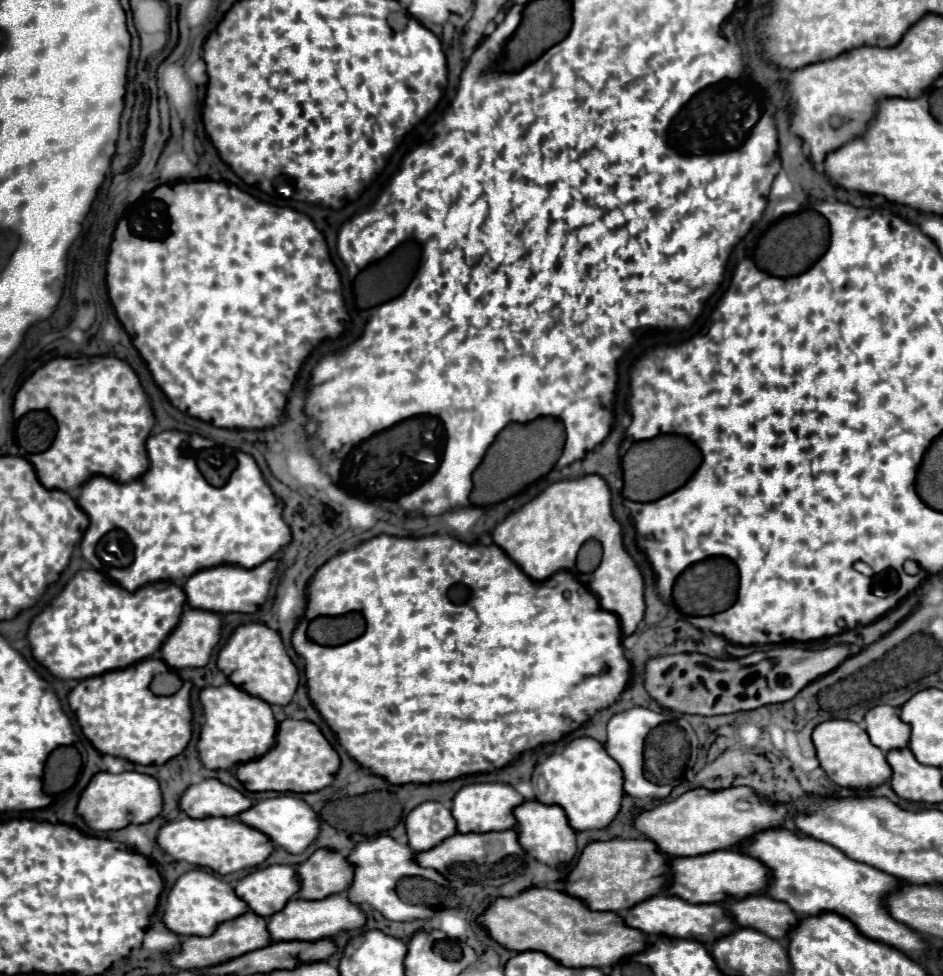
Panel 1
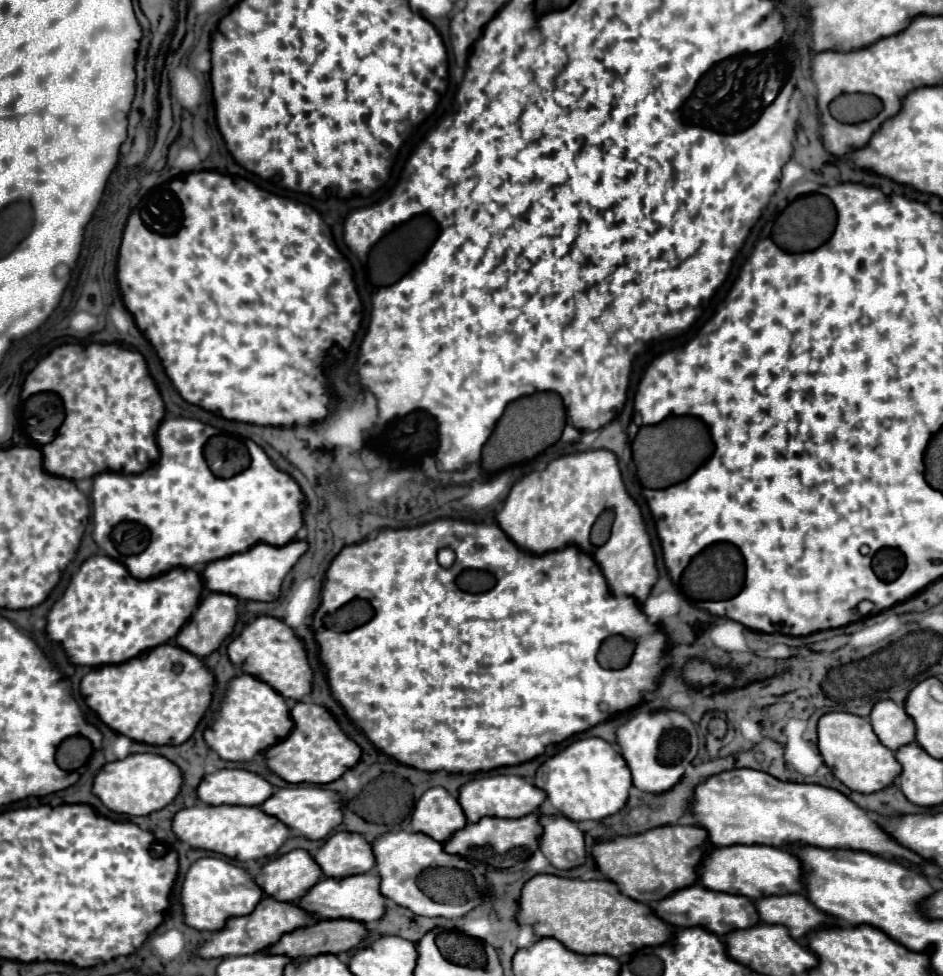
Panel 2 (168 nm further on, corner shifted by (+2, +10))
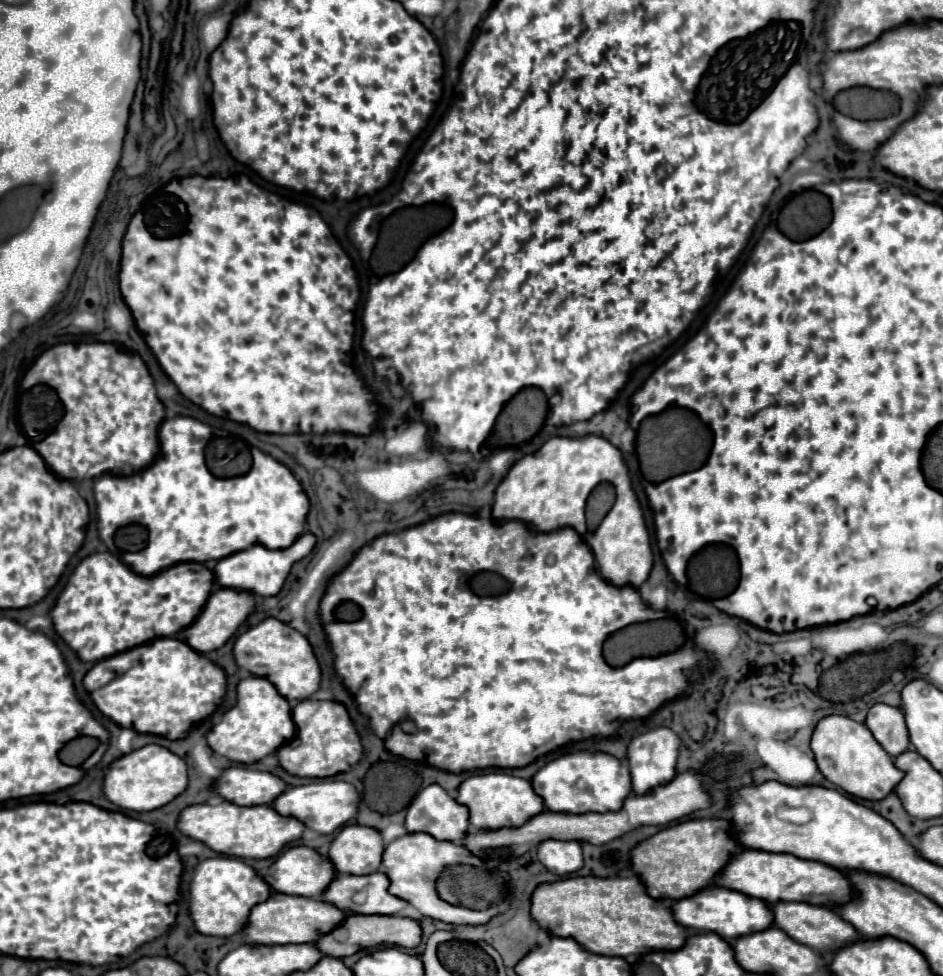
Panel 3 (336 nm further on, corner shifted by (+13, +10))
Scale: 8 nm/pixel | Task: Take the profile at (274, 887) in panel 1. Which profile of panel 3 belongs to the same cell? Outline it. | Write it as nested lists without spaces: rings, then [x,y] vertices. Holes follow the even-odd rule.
[[[306,846],[288,848],[262,876],[266,884],[282,894],[316,898],[336,876],[330,862]]]

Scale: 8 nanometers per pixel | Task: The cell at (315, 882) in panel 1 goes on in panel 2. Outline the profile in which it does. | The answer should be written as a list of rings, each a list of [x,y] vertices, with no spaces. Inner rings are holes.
[[[335,832],[315,854],[315,860],[323,868],[323,874],[331,878],[365,874],[375,868],[371,842],[367,842],[361,834],[351,832]]]

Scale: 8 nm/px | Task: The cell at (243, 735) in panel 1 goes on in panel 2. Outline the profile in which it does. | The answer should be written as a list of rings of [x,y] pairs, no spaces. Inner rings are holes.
[[[243,674],[235,678],[229,686],[229,692],[221,704],[219,718],[205,730],[203,738],[223,760],[249,762],[257,754],[267,752],[271,746],[279,744],[289,736],[293,720],[289,716],[289,706],[281,694],[277,694],[267,682],[261,682],[255,676]]]

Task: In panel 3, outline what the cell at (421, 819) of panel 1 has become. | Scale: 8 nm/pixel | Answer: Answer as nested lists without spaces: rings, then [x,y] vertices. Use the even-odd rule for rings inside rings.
[[[430,784],[412,800],[406,814],[408,832],[426,832],[436,840],[460,842],[468,830],[468,810],[446,794],[438,784]]]

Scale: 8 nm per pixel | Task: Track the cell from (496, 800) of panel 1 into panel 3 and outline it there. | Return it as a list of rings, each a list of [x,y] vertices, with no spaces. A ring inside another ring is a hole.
[[[490,772],[490,774],[476,774],[466,778],[456,796],[458,804],[464,804],[470,810],[470,824],[478,830],[498,830],[500,826],[522,826],[532,814],[540,814],[544,810],[544,800],[532,790],[530,780]]]

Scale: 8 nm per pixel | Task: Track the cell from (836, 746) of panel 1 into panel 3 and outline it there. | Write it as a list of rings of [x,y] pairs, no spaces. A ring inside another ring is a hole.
[[[848,716],[822,718],[812,734],[812,752],[824,778],[856,798],[880,800],[894,790],[900,778],[904,778],[904,772],[892,764],[892,758],[874,740],[872,732],[864,724],[854,722]]]

